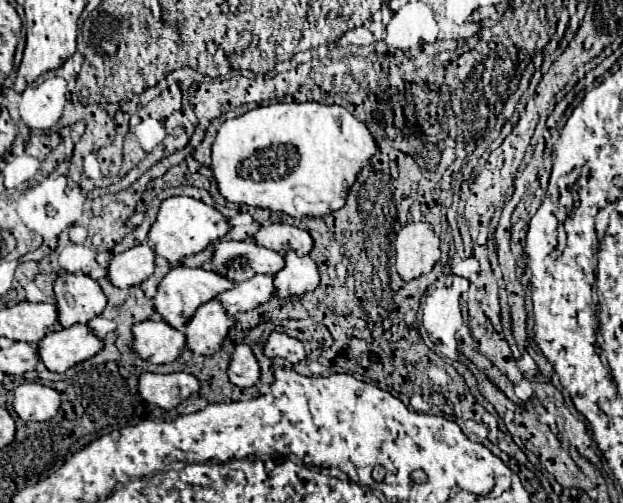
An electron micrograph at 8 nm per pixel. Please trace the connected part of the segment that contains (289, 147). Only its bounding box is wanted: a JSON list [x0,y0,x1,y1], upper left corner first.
[211,102,377,218]

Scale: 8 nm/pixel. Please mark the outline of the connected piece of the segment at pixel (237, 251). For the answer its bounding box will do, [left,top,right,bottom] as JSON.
[211,240,283,282]

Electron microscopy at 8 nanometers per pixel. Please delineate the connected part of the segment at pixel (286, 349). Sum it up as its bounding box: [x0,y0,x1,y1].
[263,332,305,362]

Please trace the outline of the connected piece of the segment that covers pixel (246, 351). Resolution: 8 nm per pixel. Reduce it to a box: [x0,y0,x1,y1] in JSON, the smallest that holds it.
[227,344,259,388]

